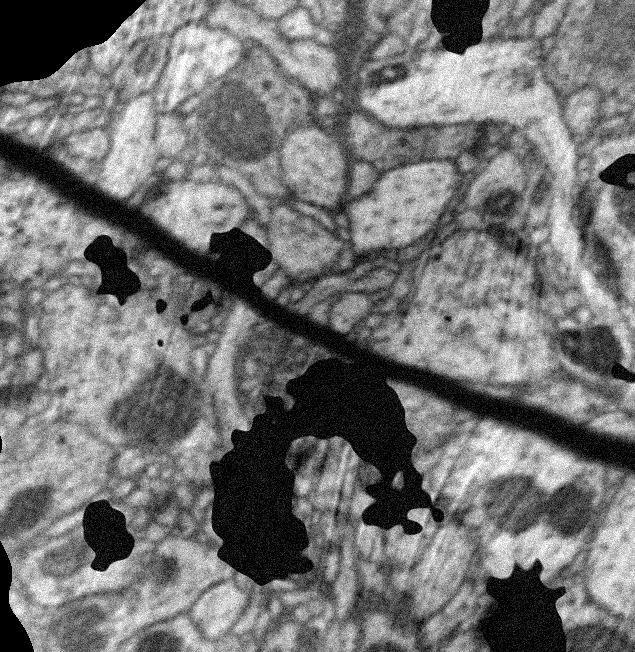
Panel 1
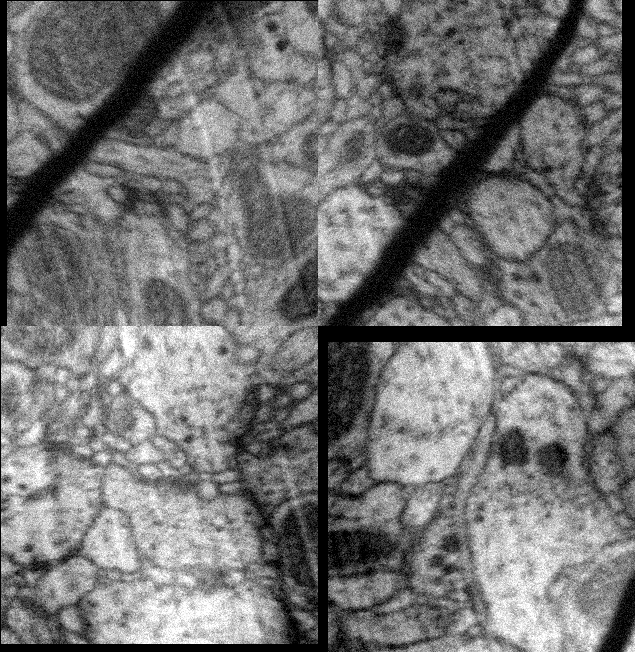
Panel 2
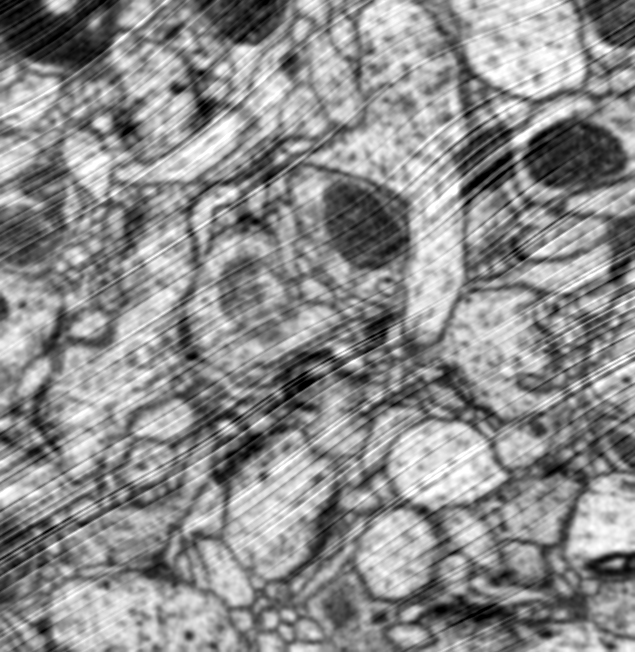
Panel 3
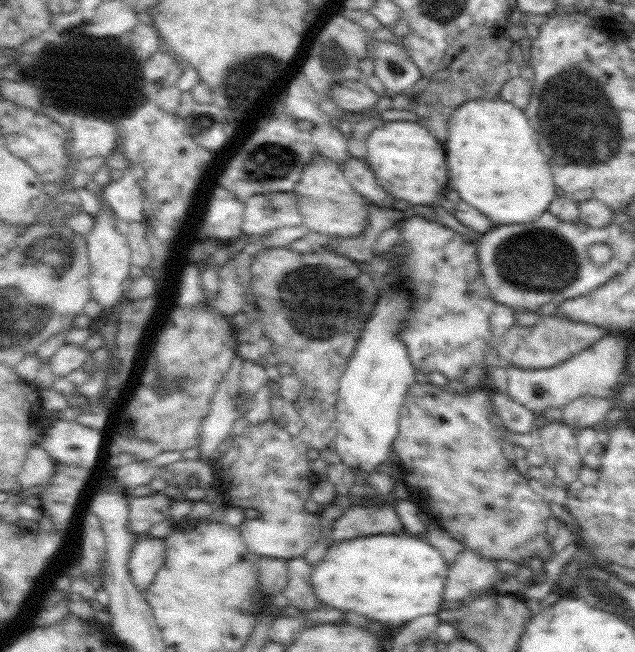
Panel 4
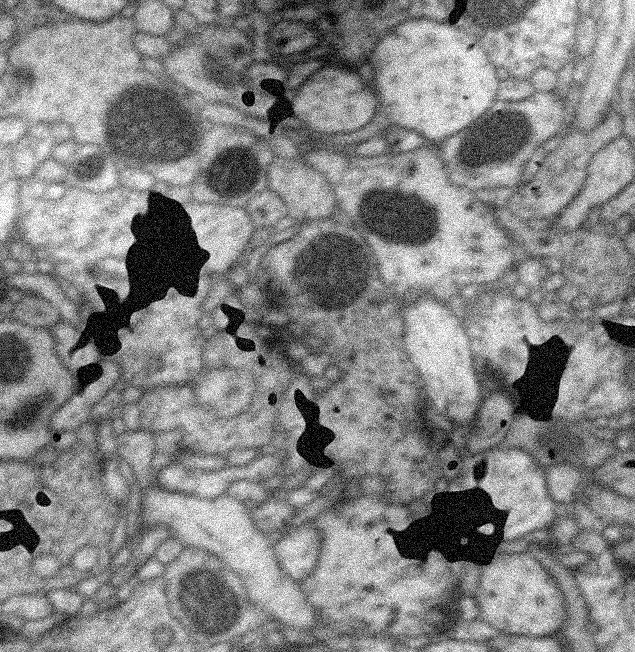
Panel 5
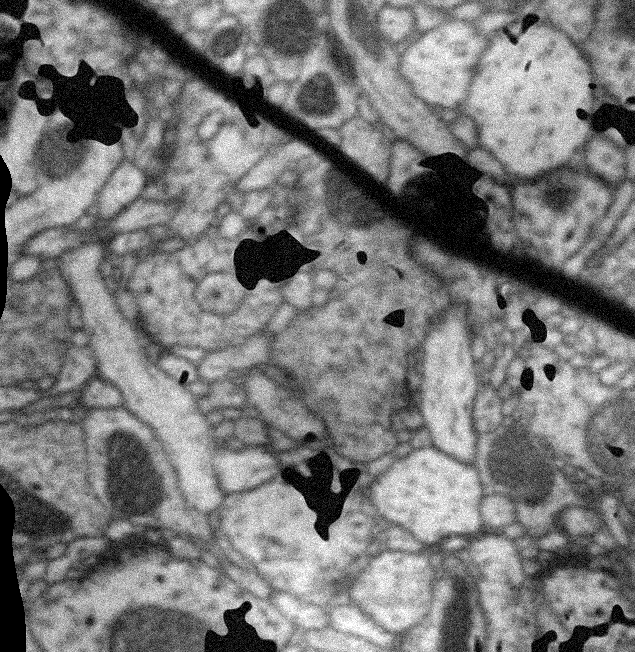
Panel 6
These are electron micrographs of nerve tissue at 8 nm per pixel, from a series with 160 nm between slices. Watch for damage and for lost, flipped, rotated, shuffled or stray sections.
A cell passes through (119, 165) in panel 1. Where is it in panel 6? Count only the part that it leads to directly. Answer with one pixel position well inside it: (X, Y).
(173, 412)

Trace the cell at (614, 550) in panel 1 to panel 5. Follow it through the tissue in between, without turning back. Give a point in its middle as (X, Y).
(433, 76)

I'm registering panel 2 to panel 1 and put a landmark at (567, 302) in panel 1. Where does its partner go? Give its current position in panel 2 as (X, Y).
(371, 21)

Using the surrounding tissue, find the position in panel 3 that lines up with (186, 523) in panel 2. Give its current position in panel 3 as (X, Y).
(122, 532)

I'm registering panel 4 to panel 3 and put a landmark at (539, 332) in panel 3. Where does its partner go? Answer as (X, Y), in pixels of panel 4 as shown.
(508, 449)

